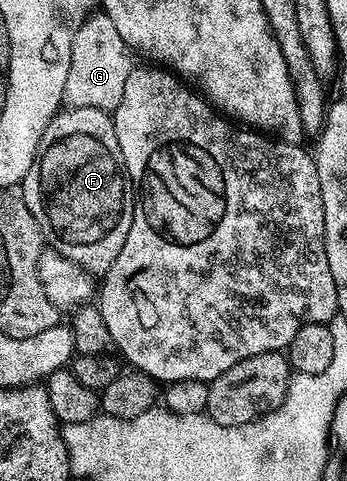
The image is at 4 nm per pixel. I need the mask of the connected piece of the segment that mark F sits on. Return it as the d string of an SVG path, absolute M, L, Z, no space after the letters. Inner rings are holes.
M97 107L60 108L59 112L56 113L53 120L49 123L47 130L43 133L43 144L36 152L29 171L24 175L21 188L25 203L37 223L37 227L43 232L44 242L50 248L61 251L61 255L65 255L65 259L73 259L73 263L85 267L87 273L106 275L109 267L113 267L113 259L117 259L117 255L121 255L121 247L125 247L125 239L129 235L129 227L133 227L133 215L135 214L135 191L131 184L131 179L127 175L125 155L121 155L121 143L117 143L117 131L115 130L112 114L108 110L98 109Z

